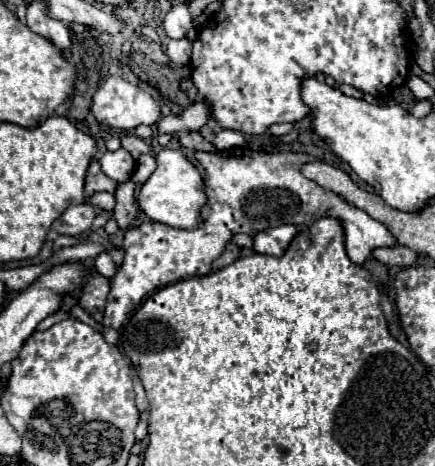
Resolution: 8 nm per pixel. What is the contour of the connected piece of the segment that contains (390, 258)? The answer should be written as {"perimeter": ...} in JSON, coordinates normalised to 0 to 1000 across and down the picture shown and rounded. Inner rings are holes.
{"perimeter":[[[910,528],[910,532],[869,532],[855,541],[855,549],[892,571],[920,571],[920,575],[943,575],[956,571],[961,545],[933,528]]]}

